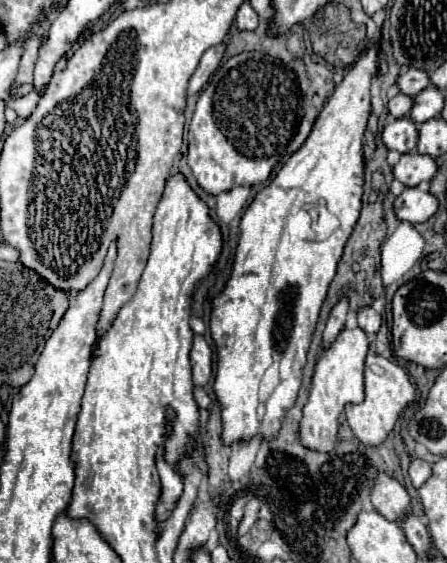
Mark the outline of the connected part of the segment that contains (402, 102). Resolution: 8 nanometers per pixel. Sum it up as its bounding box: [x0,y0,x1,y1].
[388,94,412,118]

